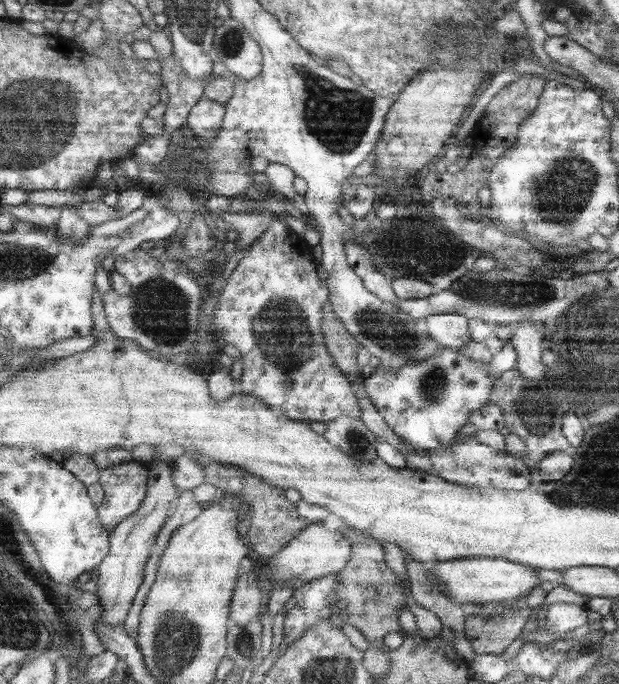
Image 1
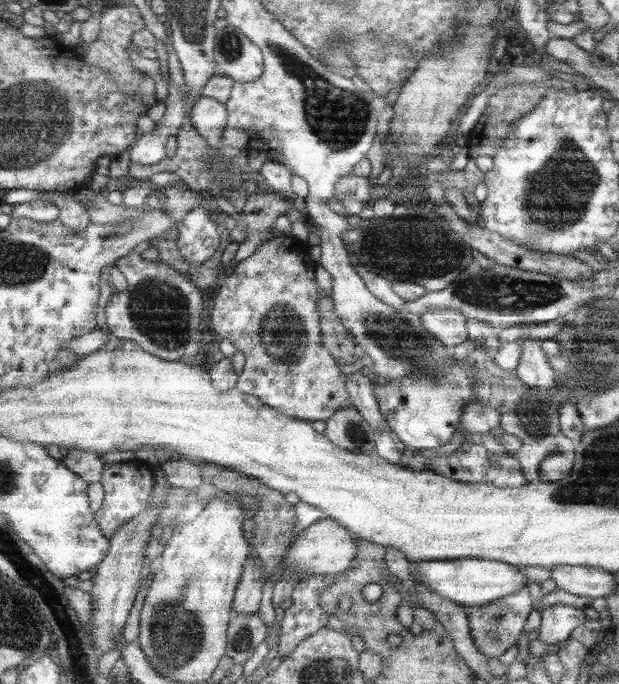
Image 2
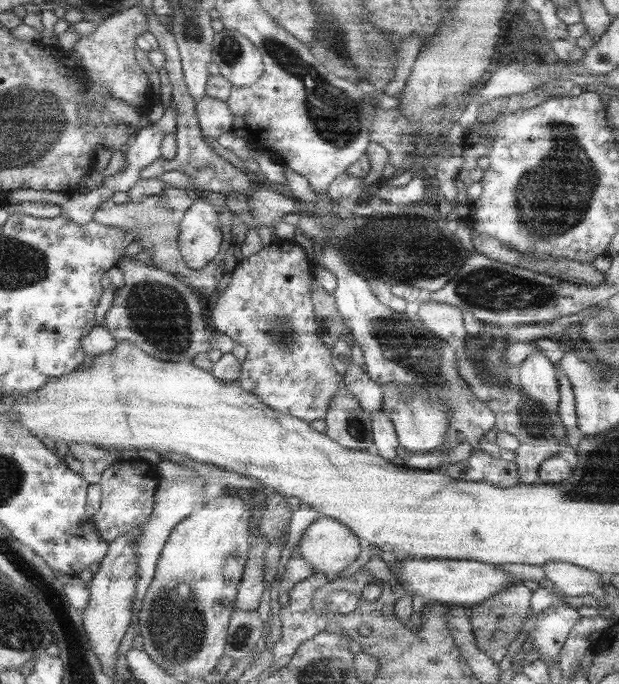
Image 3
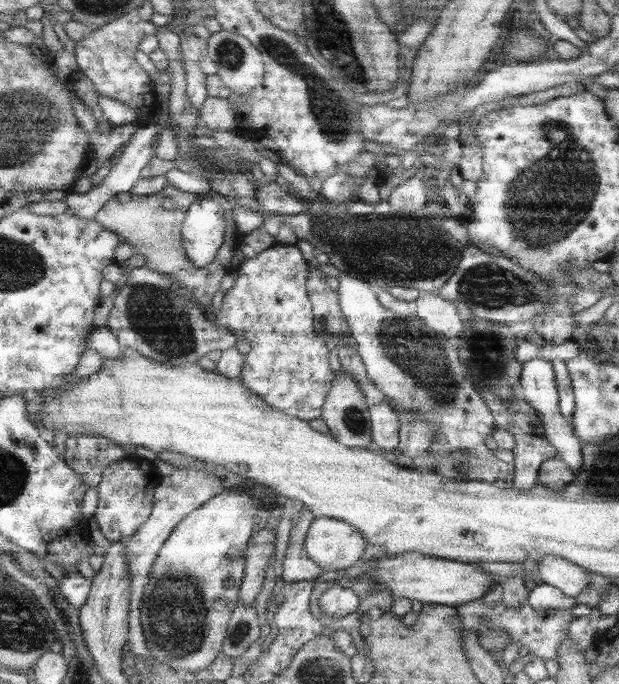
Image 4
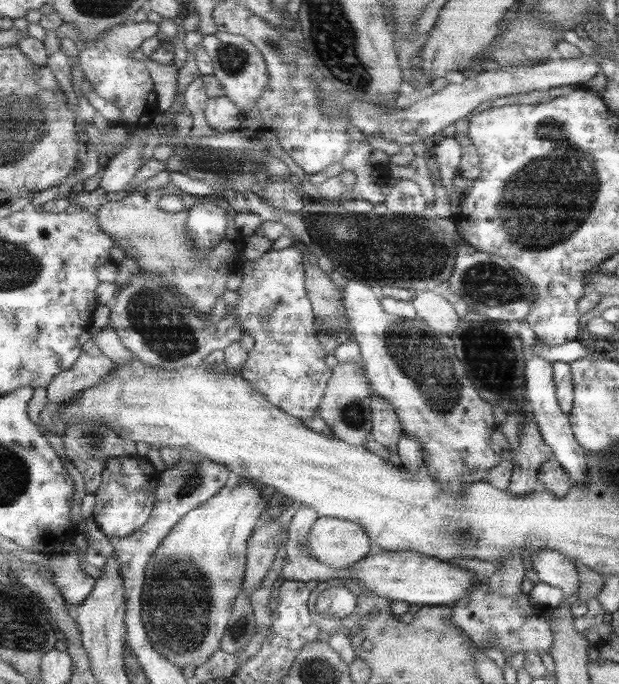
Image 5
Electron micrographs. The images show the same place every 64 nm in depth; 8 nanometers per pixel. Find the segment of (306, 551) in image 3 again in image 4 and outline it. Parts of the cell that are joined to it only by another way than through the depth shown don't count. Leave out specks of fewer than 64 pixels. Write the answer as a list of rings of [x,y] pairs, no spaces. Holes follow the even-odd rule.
[[[314,518],[308,526],[303,546],[309,560],[325,571],[355,569],[366,540],[345,521]]]

